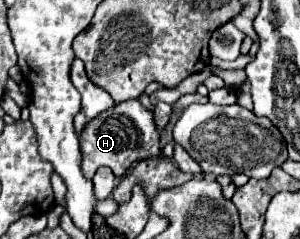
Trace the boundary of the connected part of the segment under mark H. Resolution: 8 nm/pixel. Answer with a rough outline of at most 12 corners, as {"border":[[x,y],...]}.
{"border":[[126,100],[80,136],[82,170],[164,158],[154,114]]}

